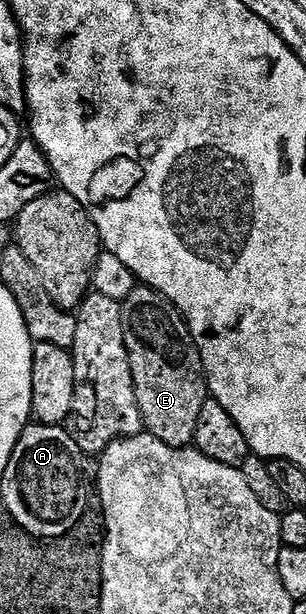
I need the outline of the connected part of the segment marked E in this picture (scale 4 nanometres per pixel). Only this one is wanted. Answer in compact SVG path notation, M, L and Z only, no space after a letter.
M136 286L128 298L121 301L124 322L124 346L132 366L132 382L136 402L140 406L143 429L173 448L189 448L194 443L196 422L208 399L202 359L194 339L182 318L158 292Z

